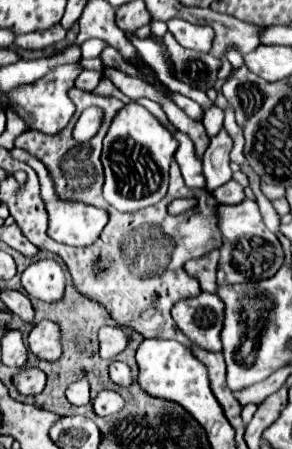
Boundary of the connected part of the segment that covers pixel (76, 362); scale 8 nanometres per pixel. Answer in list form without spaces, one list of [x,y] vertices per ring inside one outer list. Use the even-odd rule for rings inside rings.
[[[68,278],[64,300],[50,304],[50,302],[42,302],[42,300],[32,298],[32,304],[34,304],[34,310],[36,310],[34,322],[38,322],[40,318],[52,318],[54,322],[58,322],[58,326],[62,328],[62,348],[64,348],[62,358],[58,362],[52,362],[52,364],[50,362],[42,362],[36,356],[28,358],[28,366],[36,366],[42,372],[46,372],[46,376],[48,376],[46,390],[40,396],[34,396],[34,404],[40,406],[40,408],[52,410],[56,414],[62,414],[62,416],[82,414],[82,408],[76,408],[74,404],[70,404],[64,392],[66,392],[68,384],[80,380],[84,376],[84,372],[90,372],[90,392],[100,392],[100,384],[108,384],[108,388],[114,384],[108,378],[110,360],[102,360],[98,356],[98,330],[104,324],[114,324],[114,320],[112,320],[112,316],[108,314],[108,310],[102,304],[98,304],[96,300],[80,294],[74,288],[70,278]]]

